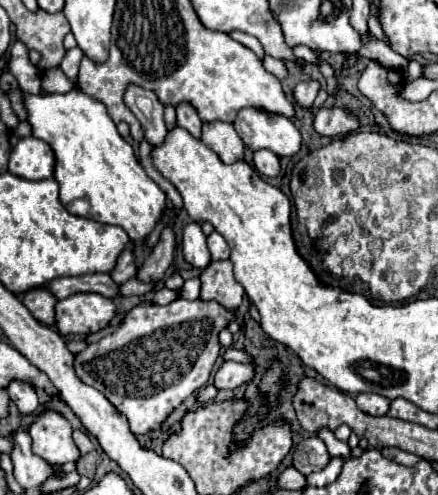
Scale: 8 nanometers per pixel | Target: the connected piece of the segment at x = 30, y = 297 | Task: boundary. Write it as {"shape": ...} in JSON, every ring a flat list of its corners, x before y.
{"shape":[[38,288,38,290,30,290,22,296,22,304,30,310,30,314,46,324,46,326,52,326,54,324,54,304,56,304,56,298,44,290,44,288]]}

